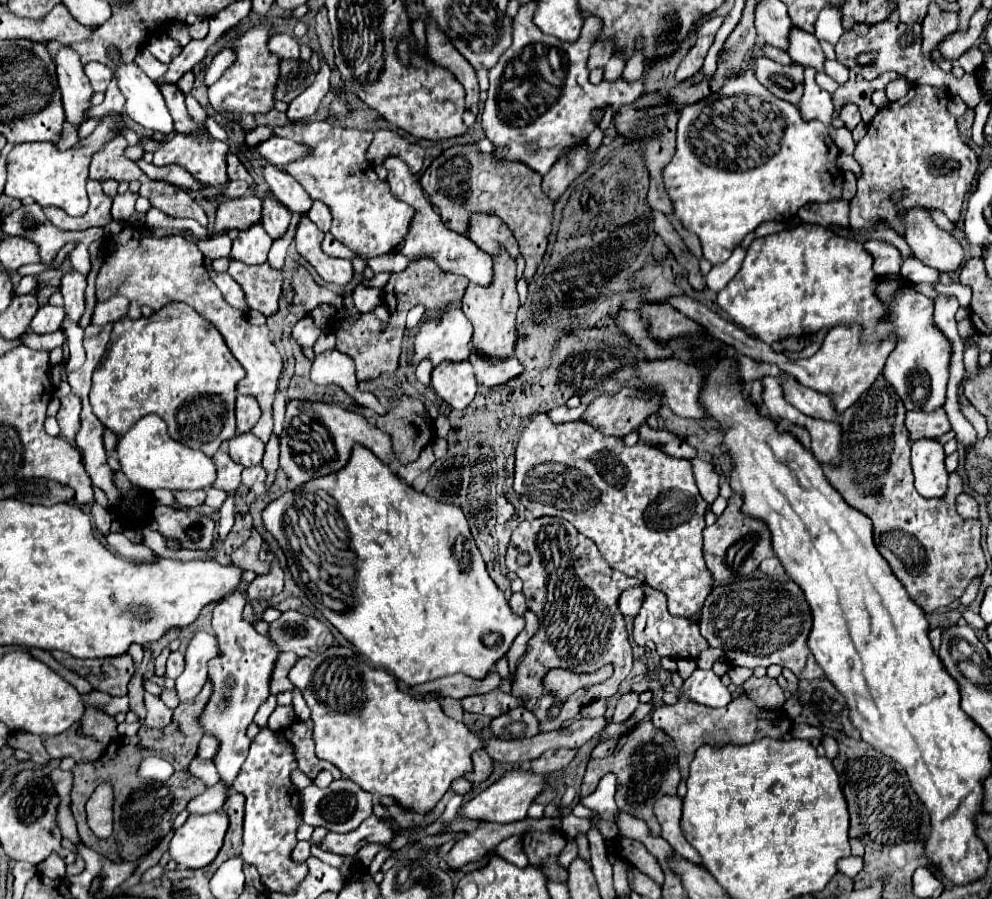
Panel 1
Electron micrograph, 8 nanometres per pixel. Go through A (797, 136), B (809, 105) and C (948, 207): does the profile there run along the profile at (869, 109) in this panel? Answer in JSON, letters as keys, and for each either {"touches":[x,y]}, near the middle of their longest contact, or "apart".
{"A":"apart","B":{"touches":[832,101]},"C":{"touches":[873,116]}}

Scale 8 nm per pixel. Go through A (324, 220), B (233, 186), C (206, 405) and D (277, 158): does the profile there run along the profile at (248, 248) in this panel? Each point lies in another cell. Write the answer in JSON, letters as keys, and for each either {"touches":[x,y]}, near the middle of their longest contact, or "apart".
{"A":"apart","B":"apart","C":"apart","D":"apart"}

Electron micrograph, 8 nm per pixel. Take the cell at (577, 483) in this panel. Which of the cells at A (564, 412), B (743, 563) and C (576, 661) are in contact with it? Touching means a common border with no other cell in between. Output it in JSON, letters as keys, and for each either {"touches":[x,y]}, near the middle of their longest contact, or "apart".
{"A":{"touches":[559,423]},"B":{"touches":[703,557]},"C":{"touches":[589,539]}}

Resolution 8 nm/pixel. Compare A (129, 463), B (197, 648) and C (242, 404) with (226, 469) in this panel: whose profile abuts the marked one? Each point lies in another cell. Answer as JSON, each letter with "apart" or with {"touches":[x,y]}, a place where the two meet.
{"A":{"touches":[216,471]},"B":"apart","C":"apart"}

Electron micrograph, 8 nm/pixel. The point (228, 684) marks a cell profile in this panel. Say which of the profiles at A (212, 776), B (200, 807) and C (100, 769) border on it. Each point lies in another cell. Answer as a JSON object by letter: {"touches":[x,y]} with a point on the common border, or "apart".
{"A":{"touches":[217,769]},"B":{"touches":[224,784]},"C":{"touches":[205,707]}}

